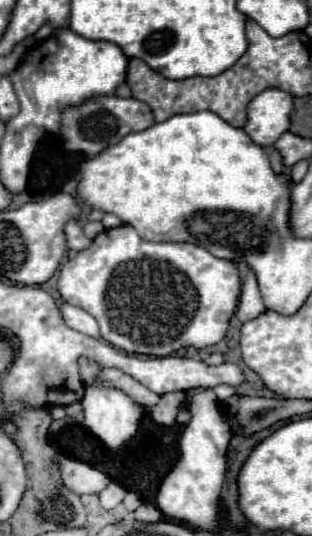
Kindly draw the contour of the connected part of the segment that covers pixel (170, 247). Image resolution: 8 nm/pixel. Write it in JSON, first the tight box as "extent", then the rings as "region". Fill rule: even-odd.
{"extent":[57,225,241,357],"region":[[[119,225],[99,233],[89,249],[69,259],[59,271],[57,287],[65,303],[85,309],[99,321],[101,337],[113,347],[129,355],[167,357],[181,347],[205,349],[217,345],[225,337],[237,307],[241,281],[233,261],[217,259],[199,245],[145,241],[137,235],[135,227]]]}

